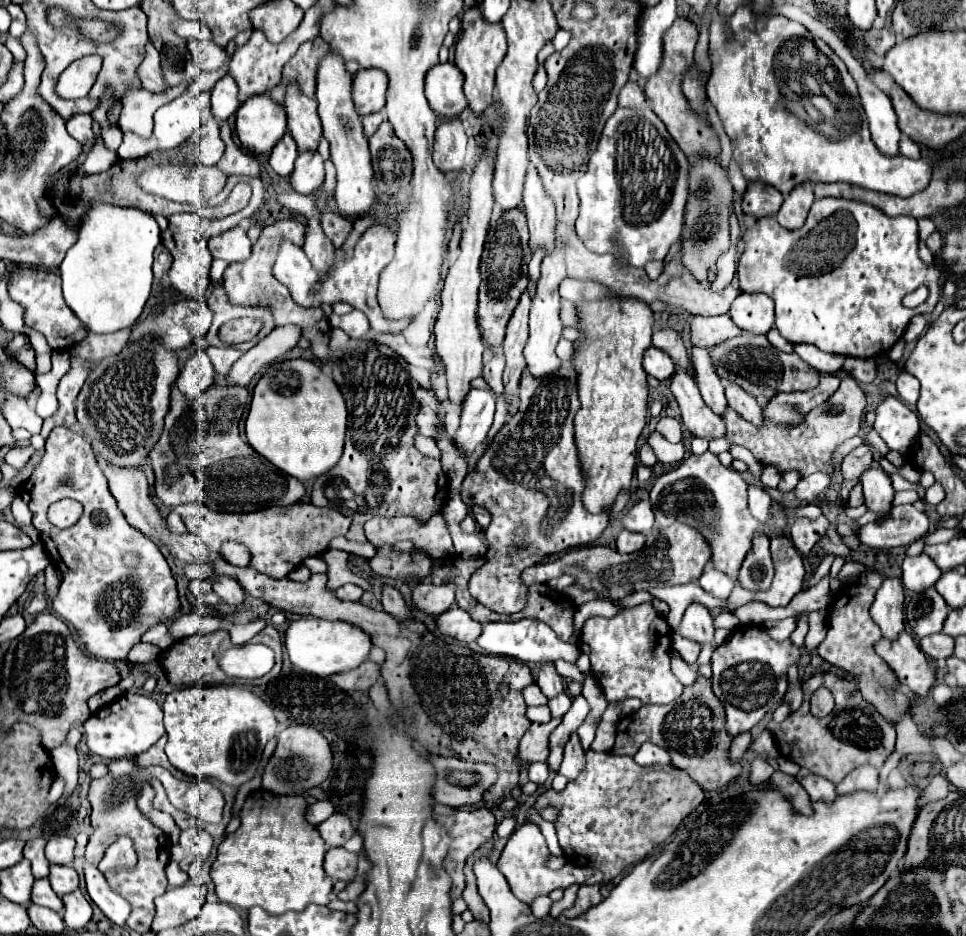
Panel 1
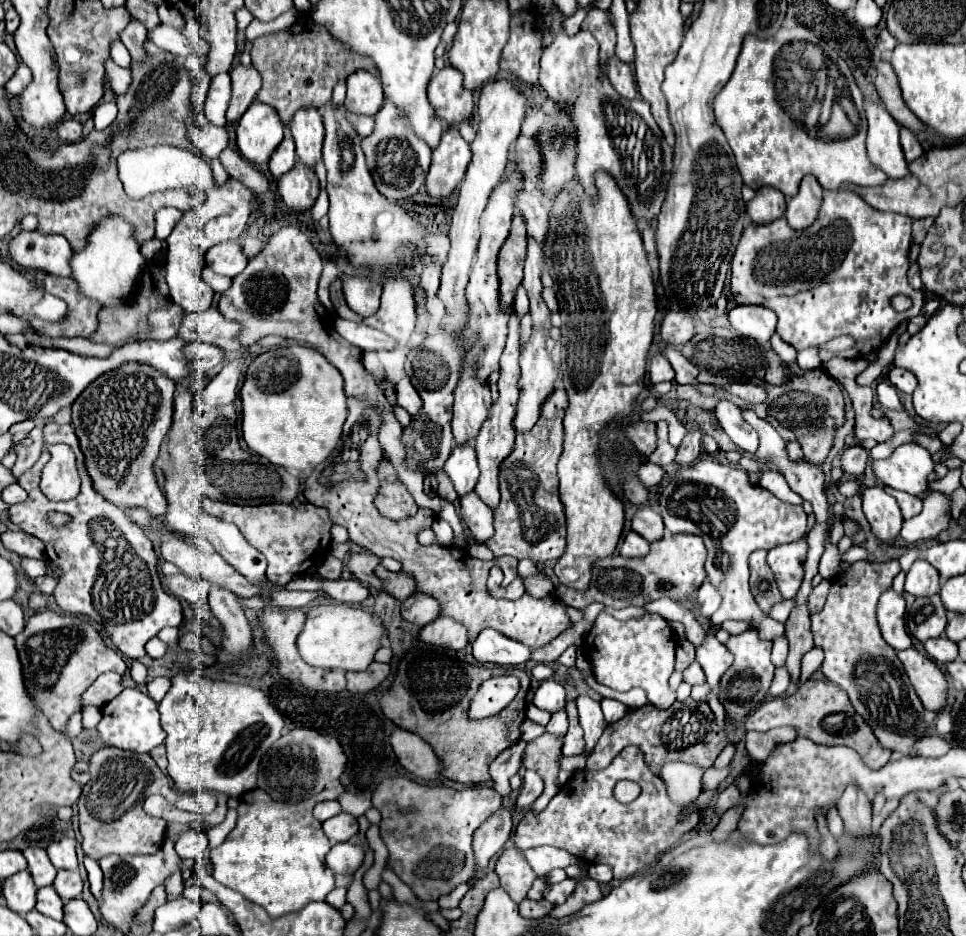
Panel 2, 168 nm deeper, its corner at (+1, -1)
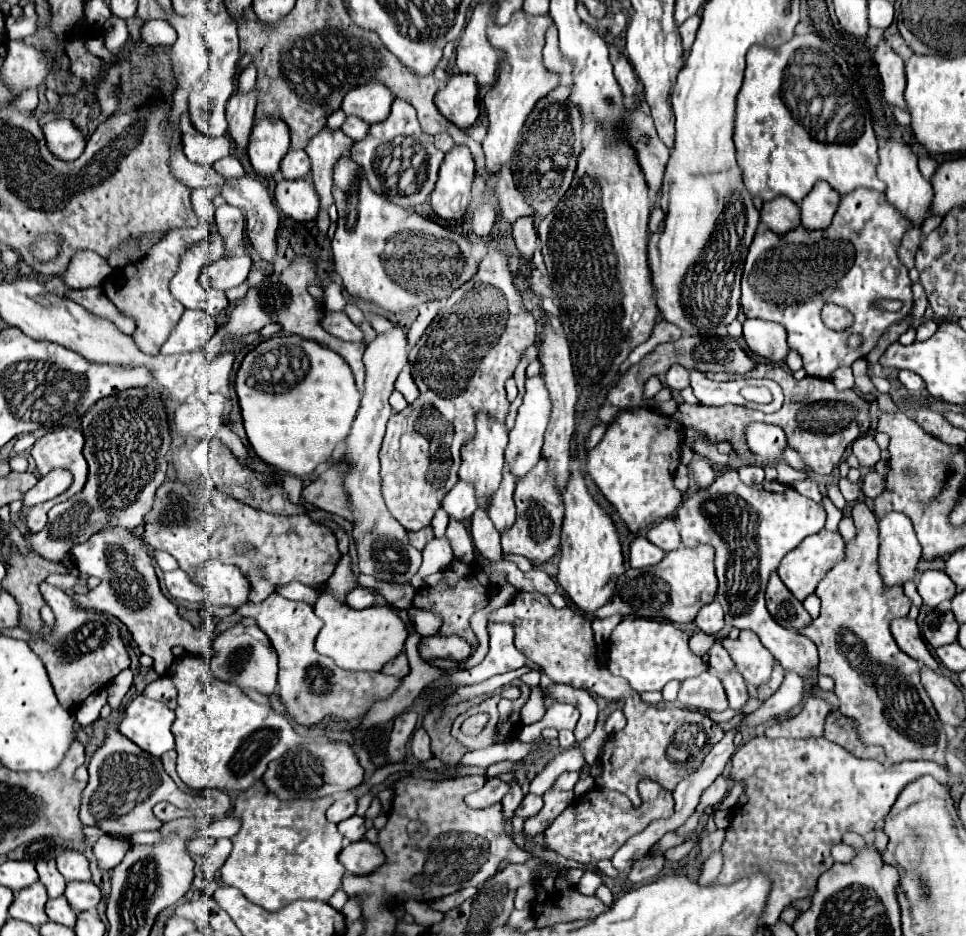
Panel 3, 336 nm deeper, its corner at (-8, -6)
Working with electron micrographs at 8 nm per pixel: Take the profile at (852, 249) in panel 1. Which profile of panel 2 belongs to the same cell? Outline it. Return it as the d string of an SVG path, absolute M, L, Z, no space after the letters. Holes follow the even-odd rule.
M851 190L825 192L817 220L805 230L793 230L785 218L763 226L751 224L743 230L735 256L731 260L731 294L737 304L757 304L771 308L779 318L777 334L795 350L819 348L819 358L823 364L833 356L869 356L885 344L885 340L891 336L899 322L909 320L923 310L921 290L913 290L907 282L911 222L913 220L909 216L871 208L859 194ZM895 294L909 296L913 300L913 306L903 314L895 312L889 302ZM839 334L851 334L855 338L855 346L843 352L829 352L821 348L821 344Z

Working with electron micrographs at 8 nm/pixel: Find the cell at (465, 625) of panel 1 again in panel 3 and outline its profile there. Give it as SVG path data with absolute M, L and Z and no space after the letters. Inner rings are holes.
M458 635L422 637L418 649L420 649L420 657L426 661L442 657L442 659L454 659L460 663L460 661L466 661L472 653L470 643L464 643L464 639Z

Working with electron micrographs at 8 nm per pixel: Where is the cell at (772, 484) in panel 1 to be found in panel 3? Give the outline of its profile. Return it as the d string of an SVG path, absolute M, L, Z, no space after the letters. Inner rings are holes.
M748 423L746 425L746 445L758 457L768 461L776 461L780 451L784 449L784 431L776 425L768 423Z

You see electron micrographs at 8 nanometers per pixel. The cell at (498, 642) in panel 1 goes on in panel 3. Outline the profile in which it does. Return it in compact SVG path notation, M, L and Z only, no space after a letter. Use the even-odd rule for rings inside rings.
M490 623L490 651L480 665L470 671L456 671L448 677L448 681L440 681L438 689L448 689L450 685L474 685L484 679L490 679L500 673L508 673L526 665L526 655L522 655L512 641L512 627L506 623Z

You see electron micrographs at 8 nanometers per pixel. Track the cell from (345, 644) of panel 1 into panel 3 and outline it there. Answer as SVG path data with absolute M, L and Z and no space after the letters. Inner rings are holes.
M324 587L314 605L314 613L324 621L324 627L316 637L316 651L334 659L342 669L380 671L390 659L404 651L408 631L402 619L390 607L372 605L366 609L352 609L346 603L332 599L330 589Z

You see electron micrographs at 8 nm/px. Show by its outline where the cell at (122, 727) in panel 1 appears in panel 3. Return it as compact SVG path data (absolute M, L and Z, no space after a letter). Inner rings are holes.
M138 695L128 703L118 731L124 737L130 737L142 751L160 757L174 749L174 735L170 731L172 721L174 711L170 711L164 703Z

